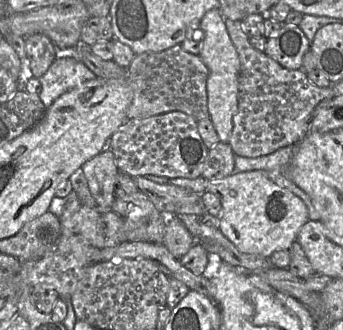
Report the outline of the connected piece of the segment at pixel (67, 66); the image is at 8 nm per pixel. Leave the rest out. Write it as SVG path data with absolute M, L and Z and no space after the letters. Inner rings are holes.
M57 51L57 57L39 78L41 83L39 97L48 109L59 96L96 77L85 64L71 56L63 56Z

